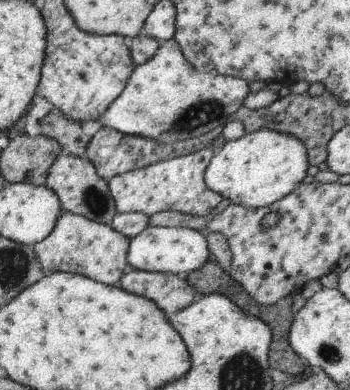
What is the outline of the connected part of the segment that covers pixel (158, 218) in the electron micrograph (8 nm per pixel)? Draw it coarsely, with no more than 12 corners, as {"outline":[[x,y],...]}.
{"outline":[[222,197],[200,217],[175,211],[151,215],[151,227],[187,227],[205,234],[206,224],[229,204]]}

